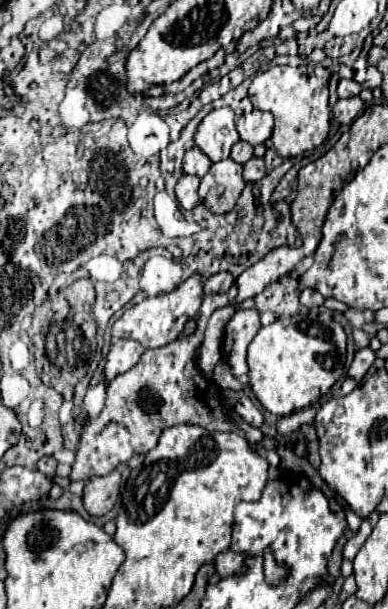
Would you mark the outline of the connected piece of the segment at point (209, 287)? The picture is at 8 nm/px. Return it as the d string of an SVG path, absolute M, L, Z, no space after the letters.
M220 271L208 279L204 279L204 293L226 293L230 289L230 285L234 283L234 277L228 271Z

